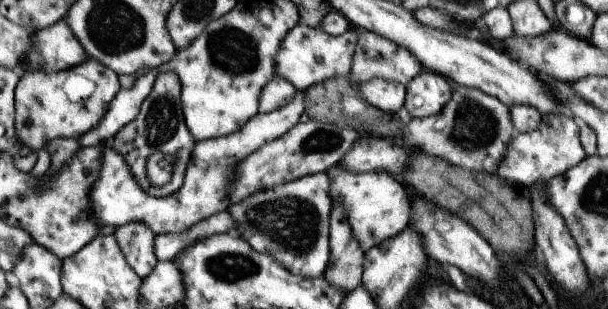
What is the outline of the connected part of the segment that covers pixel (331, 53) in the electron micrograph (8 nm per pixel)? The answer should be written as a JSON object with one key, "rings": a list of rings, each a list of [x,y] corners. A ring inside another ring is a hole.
{"rings":[[[298,23],[280,41],[274,59],[274,72],[301,91],[332,77],[347,78],[356,45],[357,36],[353,28],[348,28],[341,35],[330,36],[318,27]]]}

